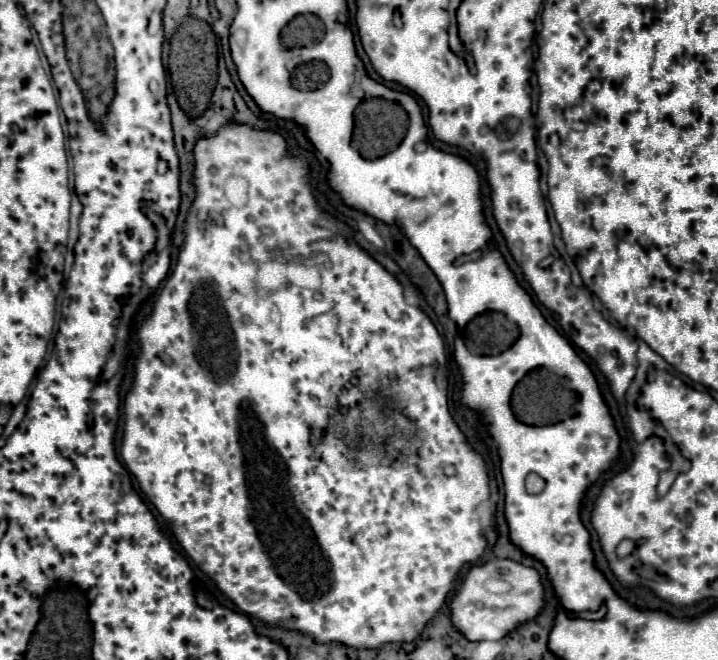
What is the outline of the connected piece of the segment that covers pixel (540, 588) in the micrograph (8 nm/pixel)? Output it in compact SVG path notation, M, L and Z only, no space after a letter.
M492 560L470 568L450 610L454 626L468 640L502 640L520 624L536 620L540 610L544 610L544 584L536 568L522 566L514 560Z

